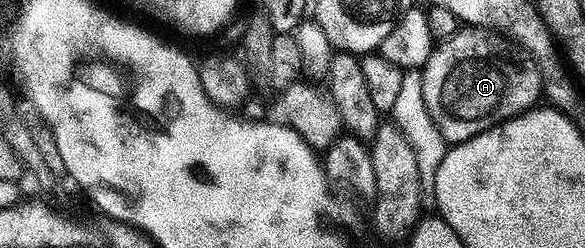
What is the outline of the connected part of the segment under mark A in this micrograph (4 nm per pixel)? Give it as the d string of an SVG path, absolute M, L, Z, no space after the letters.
M461 26L454 37L439 40L433 46L422 68L422 97L426 97L426 109L430 109L434 125L438 125L449 145L478 137L497 123L504 123L507 119L514 119L525 111L533 110L541 102L543 85L540 66L532 60L532 56L499 31L490 31L487 27Z

